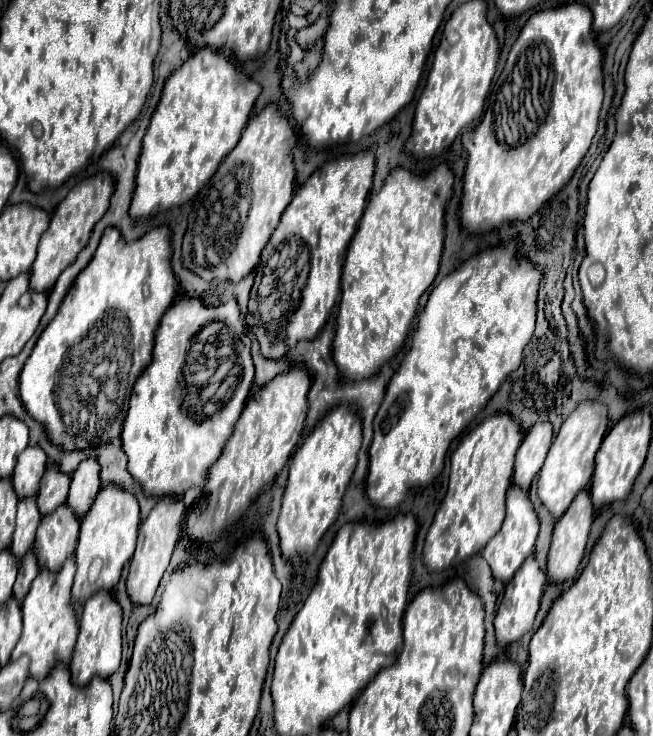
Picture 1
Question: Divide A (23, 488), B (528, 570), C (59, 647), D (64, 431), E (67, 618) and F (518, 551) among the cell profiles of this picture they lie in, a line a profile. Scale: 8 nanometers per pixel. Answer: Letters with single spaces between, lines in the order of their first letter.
A
B
C E
D
F

